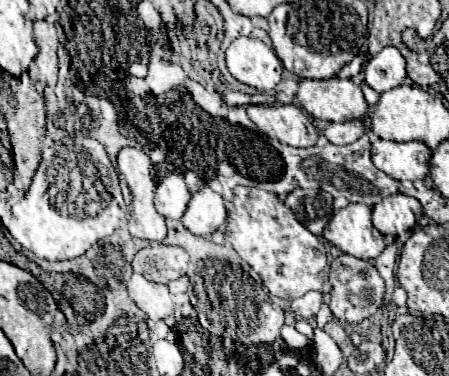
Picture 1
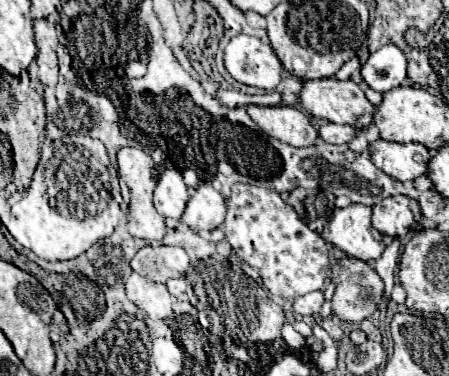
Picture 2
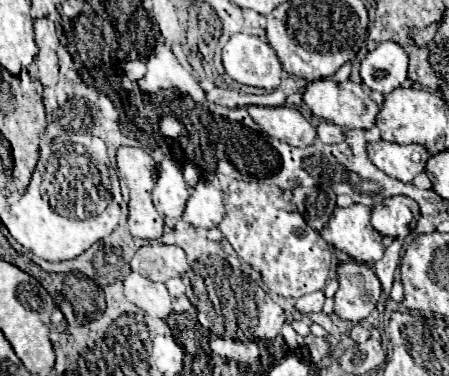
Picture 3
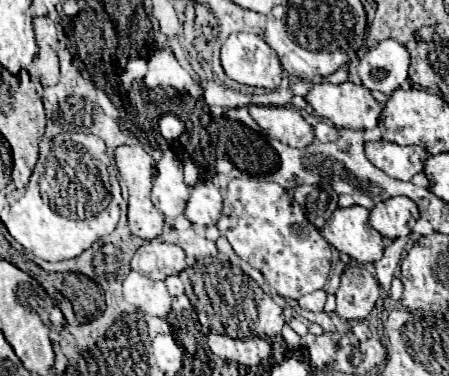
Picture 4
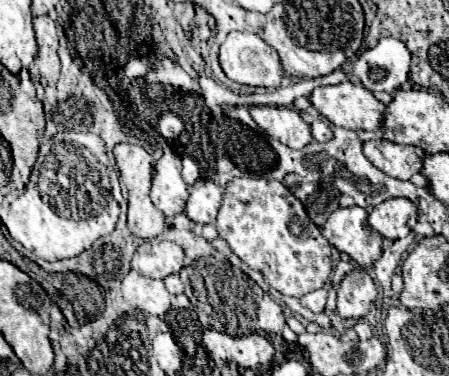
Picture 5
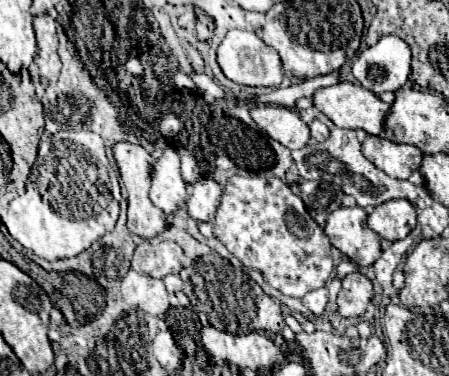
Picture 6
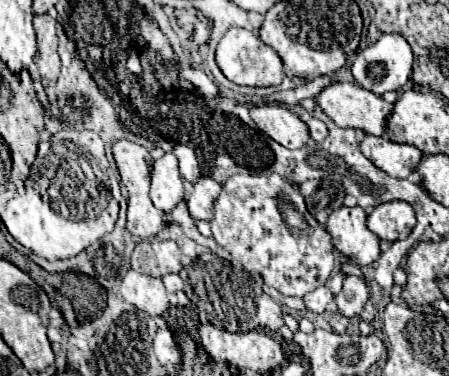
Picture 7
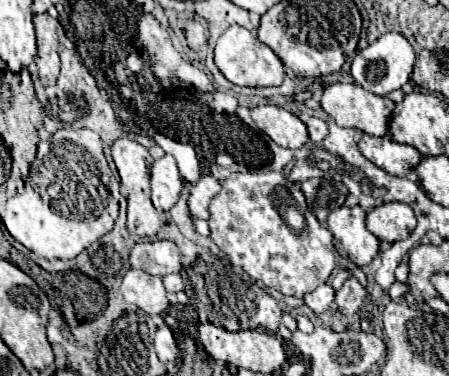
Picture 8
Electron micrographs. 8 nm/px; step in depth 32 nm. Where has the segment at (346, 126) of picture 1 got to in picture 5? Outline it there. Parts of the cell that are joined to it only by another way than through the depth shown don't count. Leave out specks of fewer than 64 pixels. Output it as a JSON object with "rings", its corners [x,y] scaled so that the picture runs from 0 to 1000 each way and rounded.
{"rings":[[[704,319],[704,324],[695,330],[695,362],[699,362],[708,378],[731,378],[731,372],[739,367],[739,346],[735,346],[735,335],[731,335],[726,324]]]}

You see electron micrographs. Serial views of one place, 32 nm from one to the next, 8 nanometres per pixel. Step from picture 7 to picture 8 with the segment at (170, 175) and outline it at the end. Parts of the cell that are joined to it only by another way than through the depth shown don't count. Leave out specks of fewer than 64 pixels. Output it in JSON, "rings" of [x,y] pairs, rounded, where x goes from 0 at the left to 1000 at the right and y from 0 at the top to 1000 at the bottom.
{"rings":[[[370,410],[339,436],[339,543],[352,559],[374,564],[405,516],[405,473],[396,463],[392,420]]]}

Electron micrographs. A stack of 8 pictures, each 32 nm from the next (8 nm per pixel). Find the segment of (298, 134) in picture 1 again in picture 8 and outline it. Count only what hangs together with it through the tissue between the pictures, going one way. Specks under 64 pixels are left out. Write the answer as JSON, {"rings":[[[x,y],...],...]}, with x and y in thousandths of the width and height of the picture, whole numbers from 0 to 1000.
{"rings":[[[579,277],[557,293],[570,335],[633,394],[673,394],[686,378],[682,330],[646,293],[615,277]]]}

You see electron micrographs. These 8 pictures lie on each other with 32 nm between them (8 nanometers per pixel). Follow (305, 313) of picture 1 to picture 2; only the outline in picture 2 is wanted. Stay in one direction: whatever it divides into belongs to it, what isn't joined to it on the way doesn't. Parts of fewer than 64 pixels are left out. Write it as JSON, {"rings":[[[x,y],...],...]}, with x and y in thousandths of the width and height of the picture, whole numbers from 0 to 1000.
{"rings":[[[686,777],[655,798],[655,830],[664,840],[699,840],[713,830],[713,814],[722,809],[717,777]]]}

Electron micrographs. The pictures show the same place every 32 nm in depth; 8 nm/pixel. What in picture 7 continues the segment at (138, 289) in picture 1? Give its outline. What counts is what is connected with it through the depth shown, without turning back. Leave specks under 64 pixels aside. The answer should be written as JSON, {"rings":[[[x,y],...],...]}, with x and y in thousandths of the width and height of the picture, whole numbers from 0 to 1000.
{"rings":[[[285,718],[267,771],[281,803],[298,809],[303,819],[334,840],[356,840],[379,814],[361,745],[330,729],[312,729],[303,718]]]}

